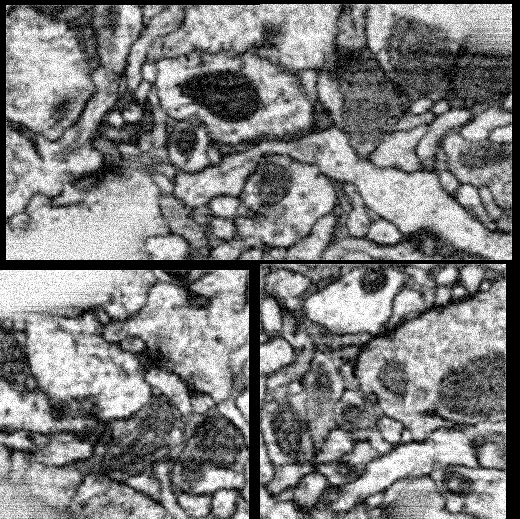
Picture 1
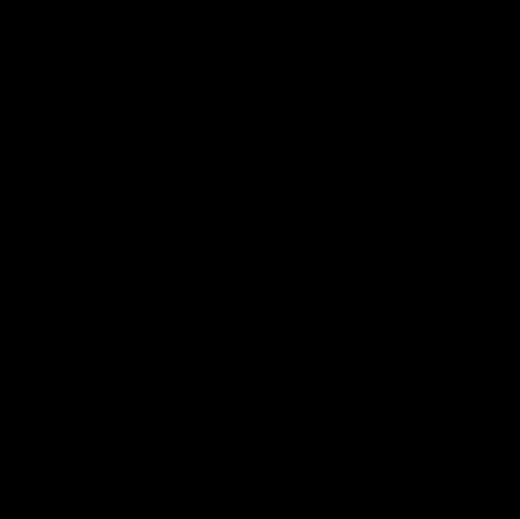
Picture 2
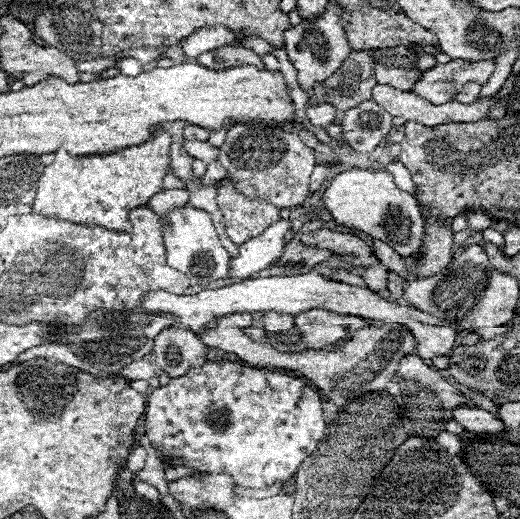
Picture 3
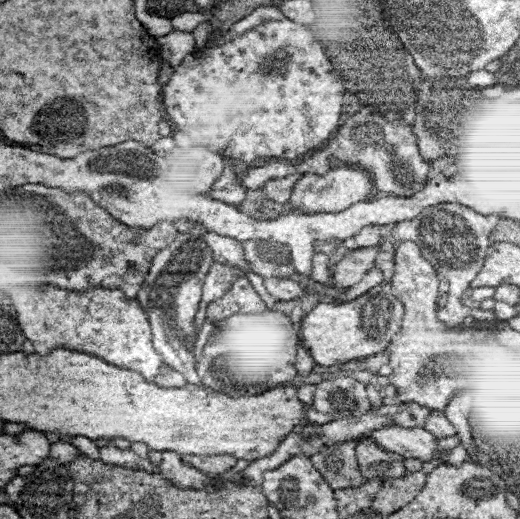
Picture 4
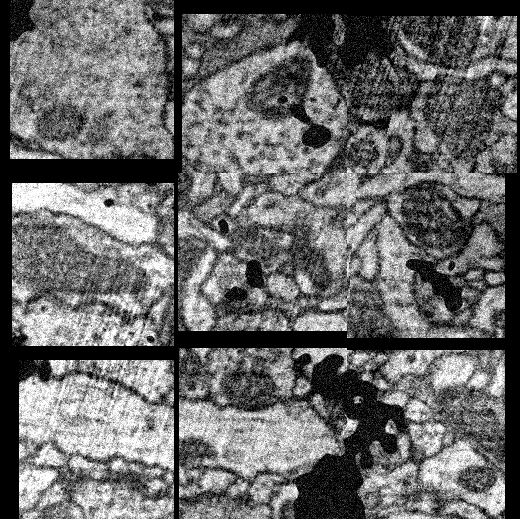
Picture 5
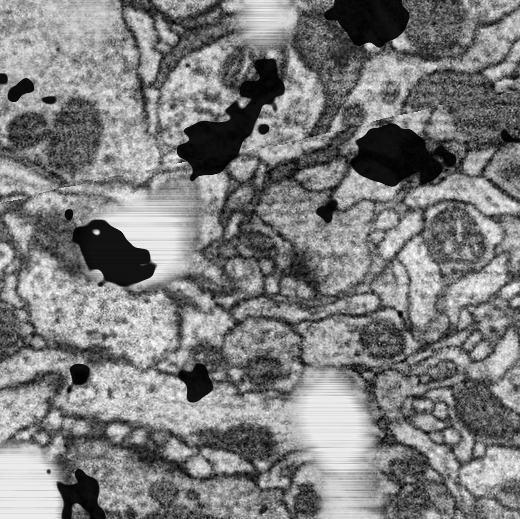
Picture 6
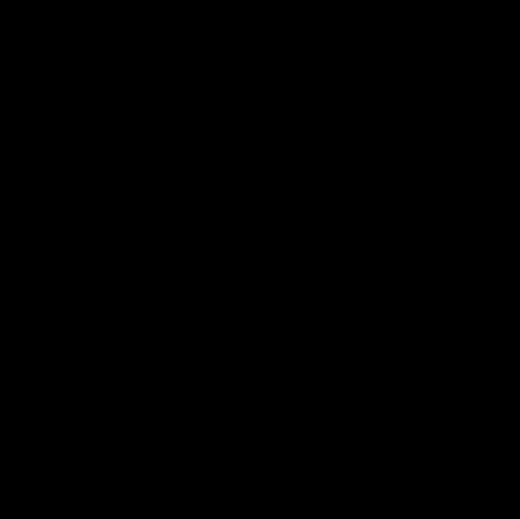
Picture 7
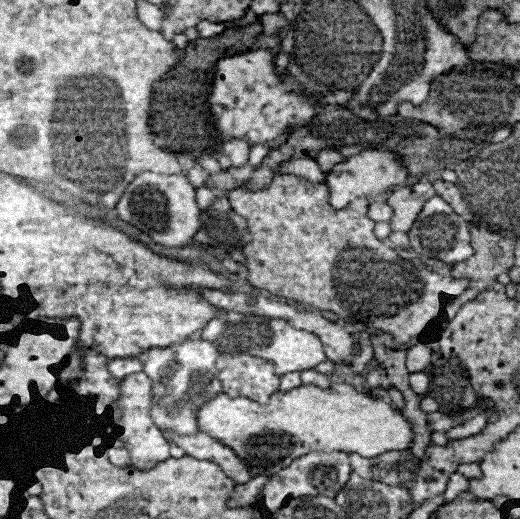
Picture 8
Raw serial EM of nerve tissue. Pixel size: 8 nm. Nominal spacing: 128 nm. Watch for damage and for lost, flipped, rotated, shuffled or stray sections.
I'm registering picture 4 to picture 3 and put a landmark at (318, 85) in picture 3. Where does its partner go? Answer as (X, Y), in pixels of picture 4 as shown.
(297, 437)

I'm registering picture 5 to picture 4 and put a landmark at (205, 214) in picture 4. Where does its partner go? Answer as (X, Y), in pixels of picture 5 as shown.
(207, 211)

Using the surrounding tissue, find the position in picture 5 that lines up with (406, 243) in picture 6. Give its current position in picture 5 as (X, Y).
(377, 224)

